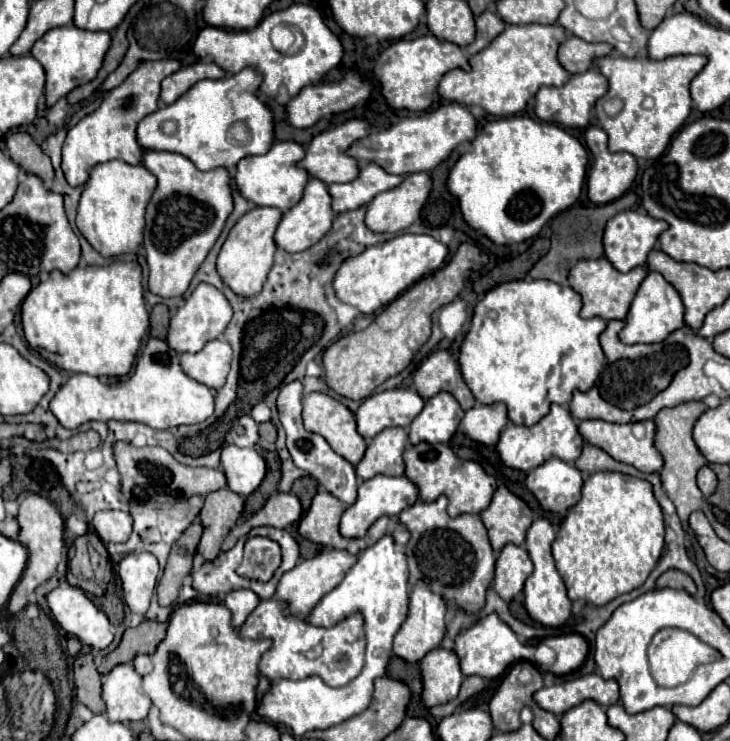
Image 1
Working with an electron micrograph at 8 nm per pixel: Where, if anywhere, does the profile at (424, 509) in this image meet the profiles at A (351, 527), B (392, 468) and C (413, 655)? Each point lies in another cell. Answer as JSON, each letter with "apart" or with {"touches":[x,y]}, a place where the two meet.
{"A":{"touches":[408,506]},"B":"apart","C":{"touches":[431,591]}}

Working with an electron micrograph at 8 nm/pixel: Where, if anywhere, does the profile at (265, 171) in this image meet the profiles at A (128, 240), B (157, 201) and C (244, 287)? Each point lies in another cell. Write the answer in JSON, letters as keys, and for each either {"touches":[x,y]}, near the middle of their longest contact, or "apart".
{"A":"apart","B":{"touches":[230,181]},"C":{"touches":[269,206]}}

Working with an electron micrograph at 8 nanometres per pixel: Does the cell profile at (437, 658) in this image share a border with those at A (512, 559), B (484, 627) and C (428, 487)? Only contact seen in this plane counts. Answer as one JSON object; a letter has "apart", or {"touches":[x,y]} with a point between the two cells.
{"A":"apart","B":{"touches":[459,661]},"C":"apart"}

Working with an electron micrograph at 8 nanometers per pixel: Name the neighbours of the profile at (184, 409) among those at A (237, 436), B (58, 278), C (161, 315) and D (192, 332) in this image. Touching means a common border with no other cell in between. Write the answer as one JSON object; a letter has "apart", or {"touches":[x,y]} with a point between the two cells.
{"A":"apart","B":{"touches":[134,362]},"C":{"touches":[157,338]},"D":{"touches":[171,348]}}

